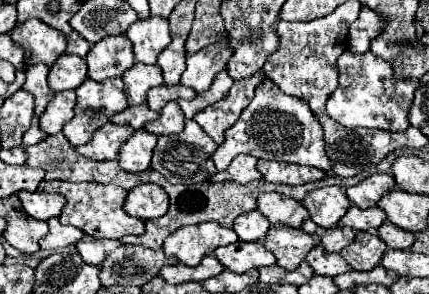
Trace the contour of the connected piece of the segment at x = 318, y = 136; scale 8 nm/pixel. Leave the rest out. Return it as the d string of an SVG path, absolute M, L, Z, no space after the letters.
M269 79L257 87L253 101L243 109L239 121L225 131L223 145L219 145L219 149L213 153L217 171L225 171L225 167L229 167L229 163L241 153L253 155L257 159L263 157L331 171L331 161L325 153L323 129L309 105L299 97L283 95L283 91L279 91L279 87L275 87L275 83Z

